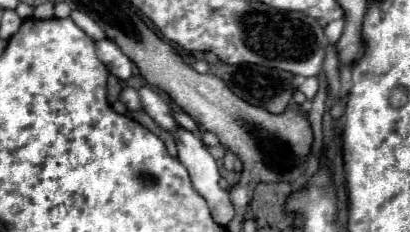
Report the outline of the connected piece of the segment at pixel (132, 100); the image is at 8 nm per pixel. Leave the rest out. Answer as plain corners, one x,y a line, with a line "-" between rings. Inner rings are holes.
125,86
125,88
119,92
119,100
121,100
129,110
141,110
139,94
137,94
137,90
131,88
131,86

